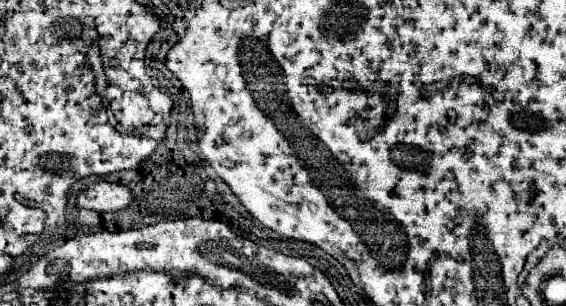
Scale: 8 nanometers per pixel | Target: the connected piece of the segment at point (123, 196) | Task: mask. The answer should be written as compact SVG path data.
M98 182L88 186L84 192L78 194L76 202L82 208L96 210L96 212L116 212L128 206L134 200L134 194L122 186L112 182Z

